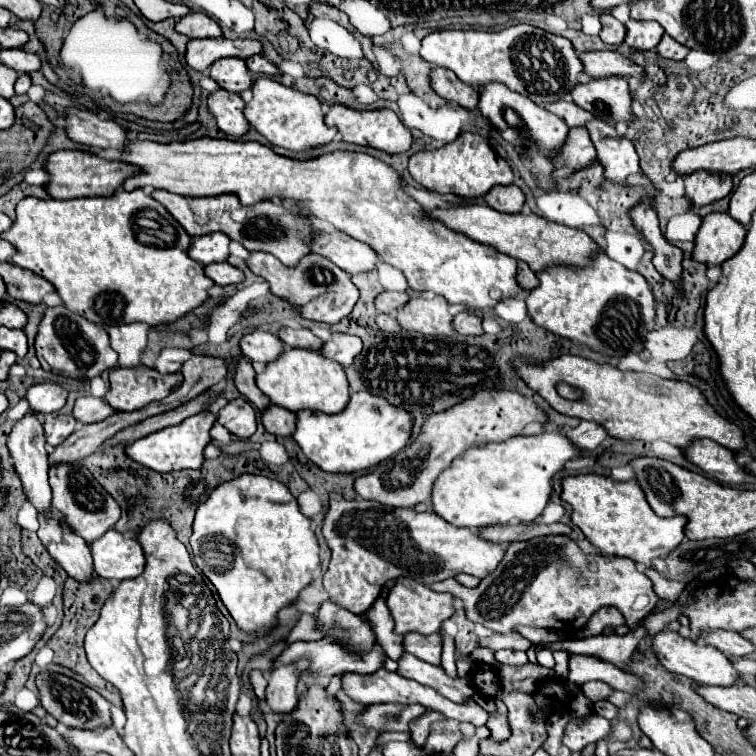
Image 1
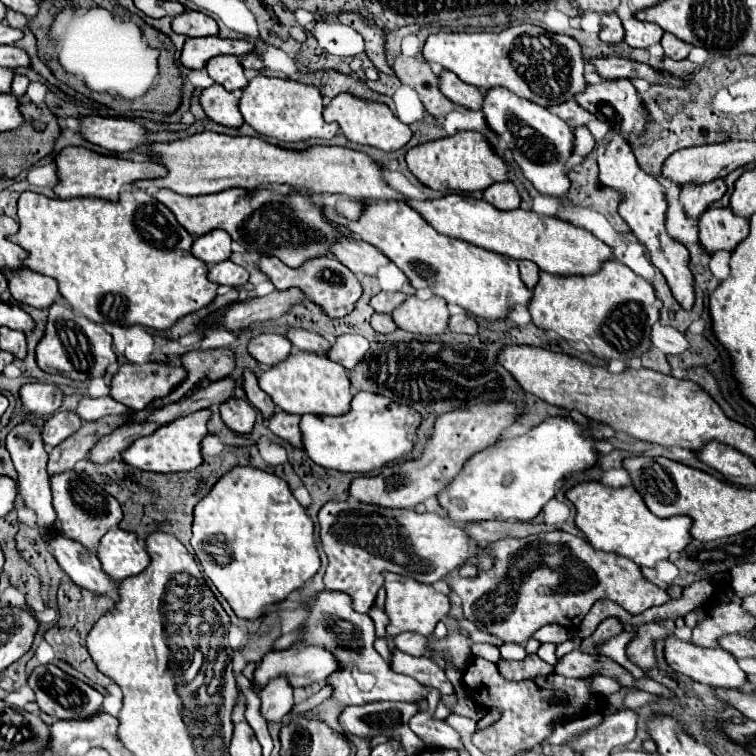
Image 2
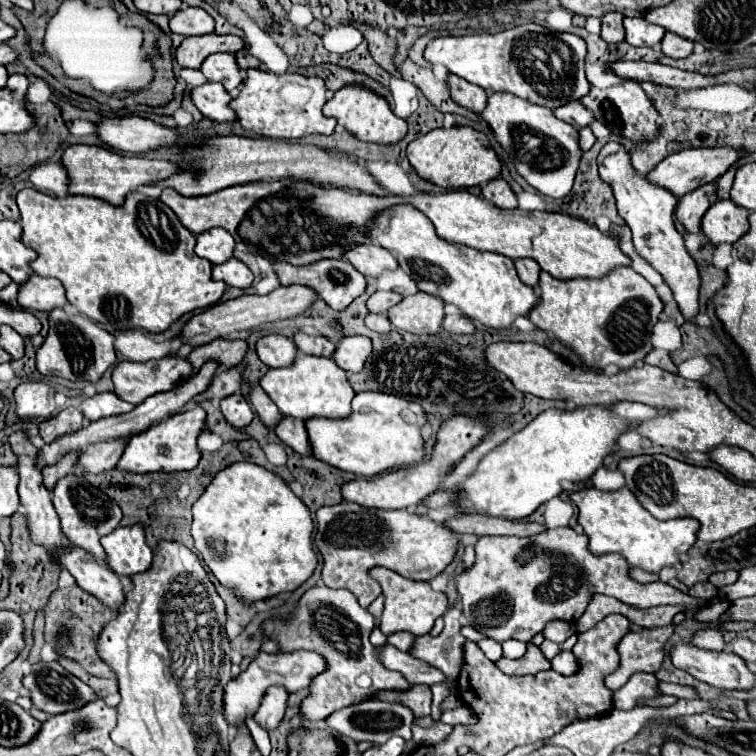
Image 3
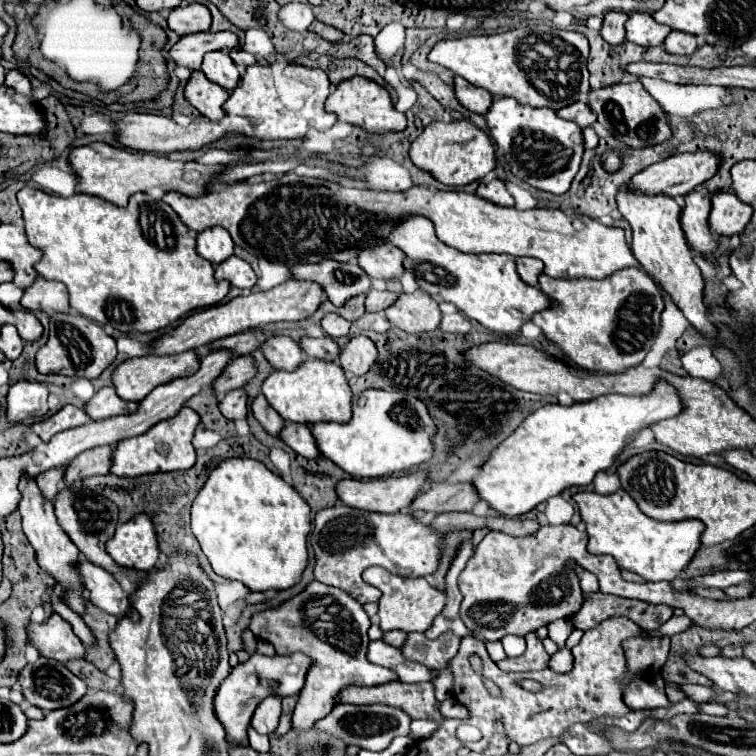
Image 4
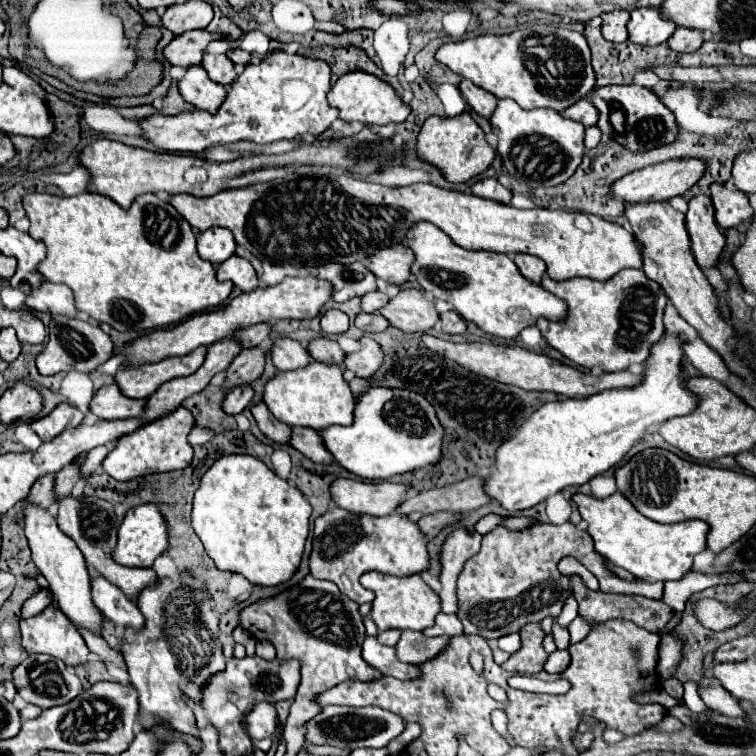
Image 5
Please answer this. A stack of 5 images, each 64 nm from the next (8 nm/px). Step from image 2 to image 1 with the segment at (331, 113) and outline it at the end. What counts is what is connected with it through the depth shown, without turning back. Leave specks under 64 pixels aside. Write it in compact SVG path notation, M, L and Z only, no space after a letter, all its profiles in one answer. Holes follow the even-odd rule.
M330 106L326 114L326 126L336 128L342 134L344 142L352 142L358 146L370 146L388 154L402 154L408 152L412 146L410 130L400 122L400 118L392 110L374 110L374 112L358 112L346 106Z

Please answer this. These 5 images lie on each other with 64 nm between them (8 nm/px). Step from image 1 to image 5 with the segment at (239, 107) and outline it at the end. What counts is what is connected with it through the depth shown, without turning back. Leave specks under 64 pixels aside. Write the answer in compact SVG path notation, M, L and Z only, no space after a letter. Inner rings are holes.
M192 66L186 70L186 76L178 84L180 94L186 102L190 102L194 108L206 110L206 112L218 112L220 104L226 98L224 86L212 82L202 66Z

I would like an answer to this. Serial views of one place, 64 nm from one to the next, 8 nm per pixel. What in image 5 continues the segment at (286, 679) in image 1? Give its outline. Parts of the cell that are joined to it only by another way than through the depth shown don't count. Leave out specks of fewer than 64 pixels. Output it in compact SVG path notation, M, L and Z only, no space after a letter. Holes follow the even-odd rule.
M260 702L246 716L246 732L250 738L270 738L276 730L276 706L272 702Z

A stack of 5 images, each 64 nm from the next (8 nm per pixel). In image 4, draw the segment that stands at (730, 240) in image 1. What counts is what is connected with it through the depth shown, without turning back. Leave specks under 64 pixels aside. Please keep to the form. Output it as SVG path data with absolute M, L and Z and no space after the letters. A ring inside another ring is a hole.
M716 192L712 198L708 226L716 236L736 236L742 234L752 212L752 206L740 202L732 192Z

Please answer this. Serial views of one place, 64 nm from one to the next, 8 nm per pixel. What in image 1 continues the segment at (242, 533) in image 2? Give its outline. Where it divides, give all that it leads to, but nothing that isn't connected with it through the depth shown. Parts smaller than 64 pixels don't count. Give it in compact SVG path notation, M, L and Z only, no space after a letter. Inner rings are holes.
M240 476L232 482L224 482L220 488L216 488L208 500L204 504L200 504L200 508L196 510L196 518L194 518L194 534L190 536L190 546L192 546L192 552L194 552L194 562L196 566L202 570L204 576L208 576L208 580L214 584L214 588L218 590L218 596L220 600L224 602L226 610L230 612L230 616L234 618L234 622L238 624L238 628L246 634L258 634L262 630L266 632L272 632L276 626L278 626L278 612L290 604L294 604L300 596L300 592L312 582L312 576L314 576L314 570L320 566L320 546L318 546L318 540L316 540L316 534L312 532L310 528L310 520L300 512L298 508L298 502L296 498L290 494L290 490L278 482L278 480L270 480L266 476Z

